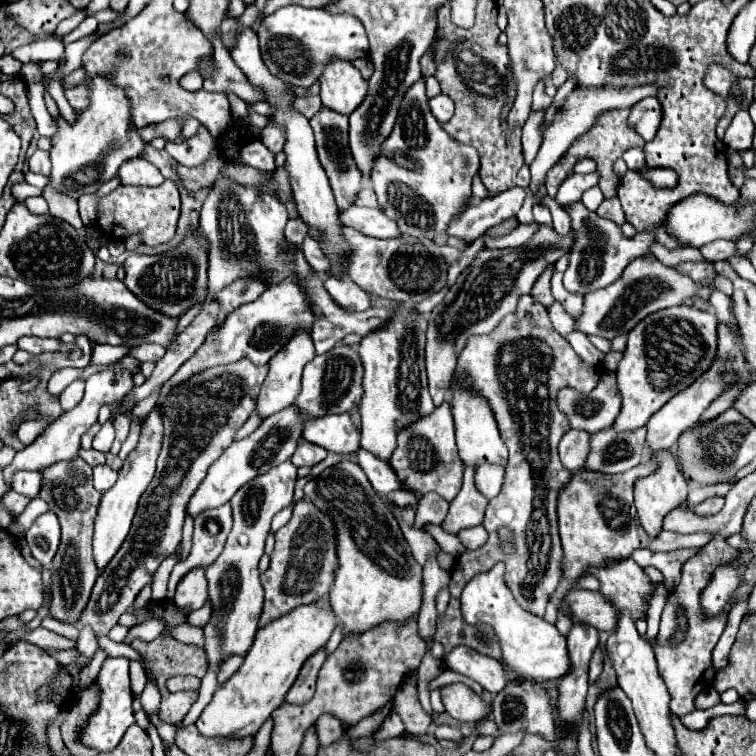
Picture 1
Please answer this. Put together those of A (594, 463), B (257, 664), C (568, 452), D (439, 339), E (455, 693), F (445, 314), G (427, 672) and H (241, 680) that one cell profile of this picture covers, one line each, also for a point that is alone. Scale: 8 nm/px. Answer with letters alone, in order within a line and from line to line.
A
B H
C
D F
E
G

